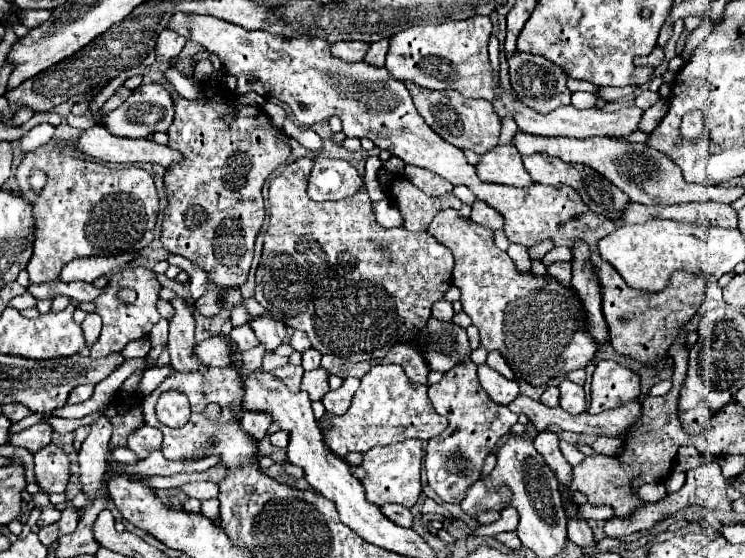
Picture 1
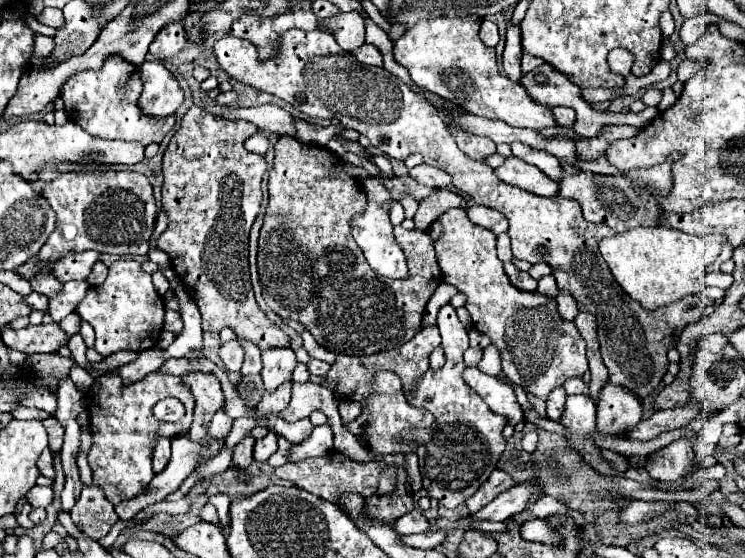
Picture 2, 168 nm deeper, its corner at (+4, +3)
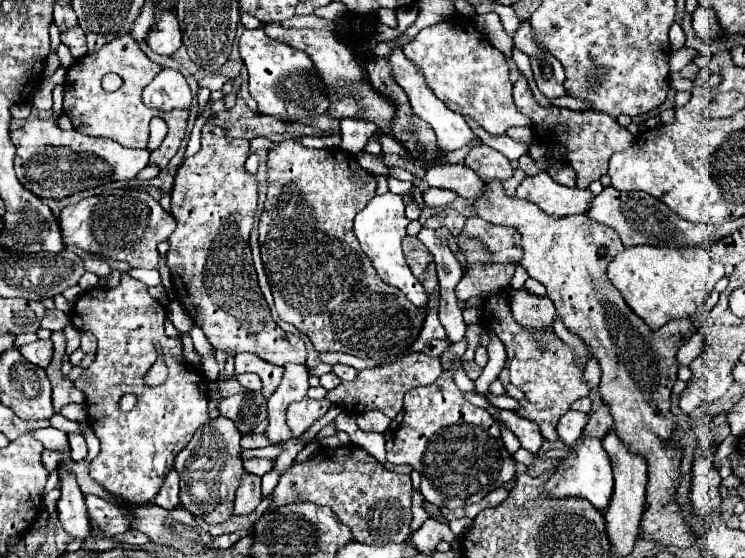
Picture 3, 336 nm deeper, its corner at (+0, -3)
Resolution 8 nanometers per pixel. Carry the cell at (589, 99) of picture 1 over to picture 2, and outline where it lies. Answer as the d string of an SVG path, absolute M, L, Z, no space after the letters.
M554 107L551 109L554 119L560 126L571 127L576 121L576 112L569 107Z

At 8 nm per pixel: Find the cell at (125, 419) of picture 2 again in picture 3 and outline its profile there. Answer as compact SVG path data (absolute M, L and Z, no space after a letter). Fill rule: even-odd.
M123 273L119 287L89 289L73 307L73 325L79 331L93 333L99 341L95 363L91 363L73 383L85 395L89 425L101 441L101 451L91 461L89 471L109 493L133 503L151 501L157 495L157 489L161 489L167 473L173 469L177 453L185 449L193 433L209 421L209 379L183 361L181 337L165 335L165 319L167 309L149 295L145 283L127 273ZM155 343L163 349L169 375L167 383L149 387L143 377L157 359ZM127 393L137 397L137 405L133 411L123 413L119 409L119 399Z

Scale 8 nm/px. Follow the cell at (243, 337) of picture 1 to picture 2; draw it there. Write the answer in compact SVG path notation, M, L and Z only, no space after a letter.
M243 339L243 351L245 351L245 361L243 361L243 375L259 373L261 371L261 351L259 347L253 347L247 339Z

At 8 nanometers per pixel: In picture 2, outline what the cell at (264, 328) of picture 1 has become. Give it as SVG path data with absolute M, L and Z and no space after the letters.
M271 347L271 351L261 351L261 377L269 391L277 389L283 381L287 381L297 365L295 353L289 347Z

